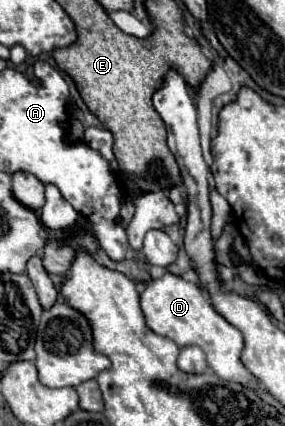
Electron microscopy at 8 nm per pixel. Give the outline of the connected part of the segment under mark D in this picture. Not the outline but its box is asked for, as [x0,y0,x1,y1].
[141,274,259,388]

